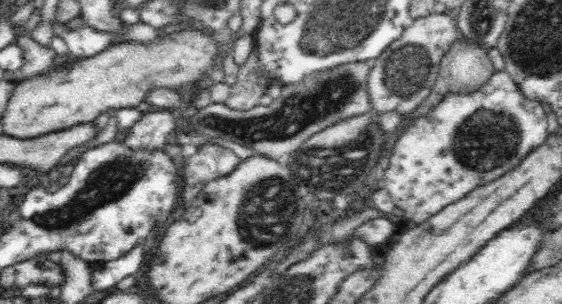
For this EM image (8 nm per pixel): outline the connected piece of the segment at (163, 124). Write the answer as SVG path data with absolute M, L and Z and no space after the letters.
M172 109L145 112L141 119L131 127L130 134L125 138L126 147L134 150L161 149L166 145L166 137L178 125L177 113Z

